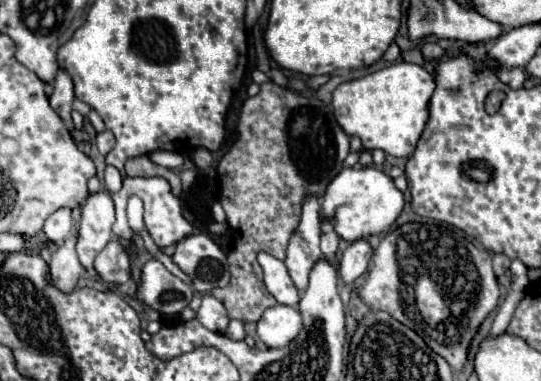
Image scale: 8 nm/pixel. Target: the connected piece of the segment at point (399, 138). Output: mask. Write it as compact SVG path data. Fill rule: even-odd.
M395 62L379 72L337 86L333 92L335 120L347 136L359 136L365 150L379 148L397 158L411 156L429 118L427 104L433 90L435 80L425 68L409 62Z

